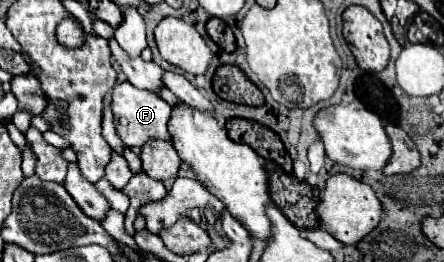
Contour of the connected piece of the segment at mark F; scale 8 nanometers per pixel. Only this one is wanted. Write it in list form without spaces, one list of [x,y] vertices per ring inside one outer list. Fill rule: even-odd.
[[[131,82],[117,84],[113,88],[113,122],[117,136],[123,140],[125,146],[143,146],[151,140],[165,140],[171,142],[169,134],[169,118],[171,118],[171,106],[159,96],[159,94],[147,94],[147,90],[135,88]]]

